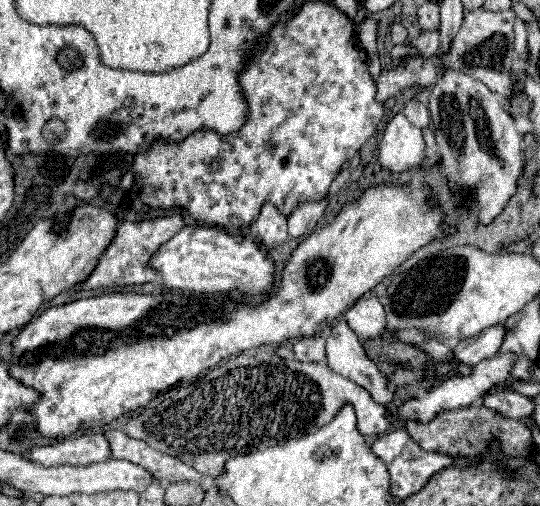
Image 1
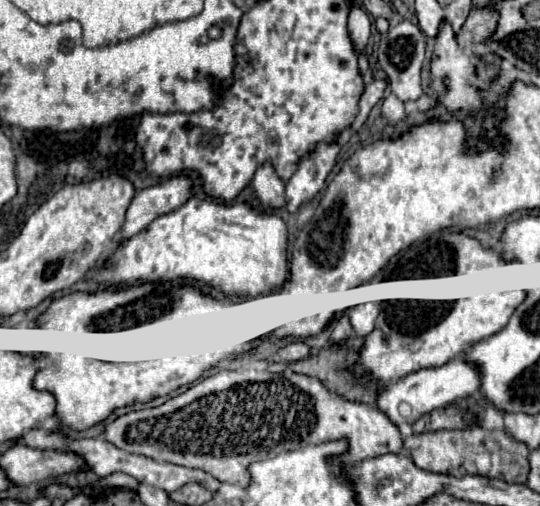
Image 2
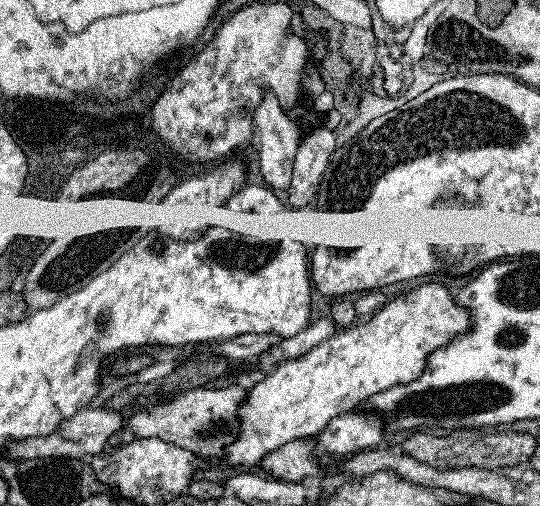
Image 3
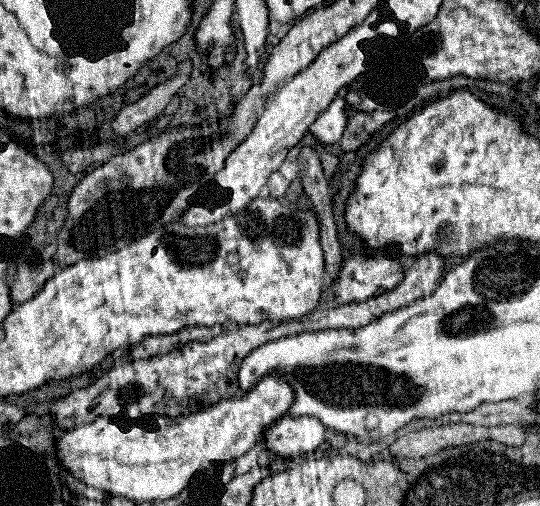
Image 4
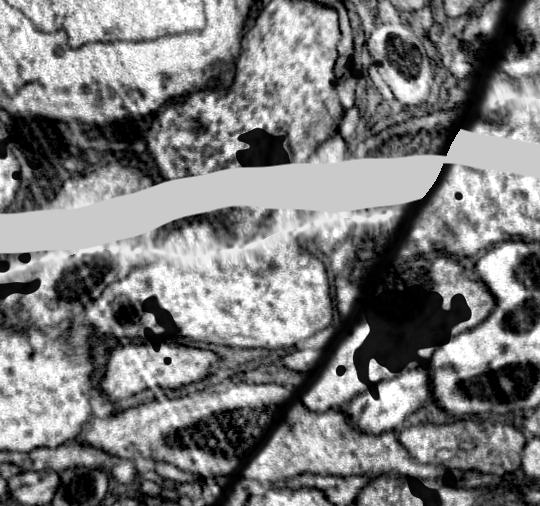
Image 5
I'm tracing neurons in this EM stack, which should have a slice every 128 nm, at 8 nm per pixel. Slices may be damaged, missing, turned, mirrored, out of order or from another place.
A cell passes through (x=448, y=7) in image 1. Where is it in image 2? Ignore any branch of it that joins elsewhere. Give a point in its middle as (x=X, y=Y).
(x=452, y=72)

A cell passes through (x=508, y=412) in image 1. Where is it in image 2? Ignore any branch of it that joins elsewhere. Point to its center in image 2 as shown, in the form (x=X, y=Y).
(x=539, y=430)

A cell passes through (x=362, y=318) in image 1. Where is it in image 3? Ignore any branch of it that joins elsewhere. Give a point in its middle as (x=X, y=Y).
(x=374, y=301)

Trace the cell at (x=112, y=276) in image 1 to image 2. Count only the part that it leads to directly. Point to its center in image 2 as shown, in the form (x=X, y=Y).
(x=152, y=203)

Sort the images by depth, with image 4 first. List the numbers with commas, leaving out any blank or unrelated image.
4, 3, 5, 2, 1

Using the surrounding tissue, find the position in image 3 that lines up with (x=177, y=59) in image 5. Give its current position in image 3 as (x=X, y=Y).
(x=173, y=33)

